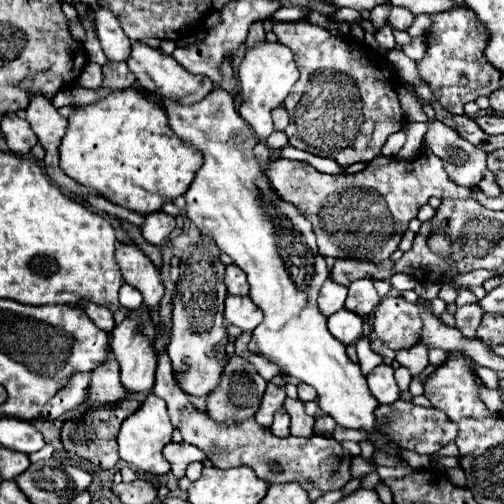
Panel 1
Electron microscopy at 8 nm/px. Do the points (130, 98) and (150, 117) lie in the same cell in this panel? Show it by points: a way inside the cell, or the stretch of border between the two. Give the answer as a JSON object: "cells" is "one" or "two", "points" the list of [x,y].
{"cells":"one","points":[[144,107]]}

